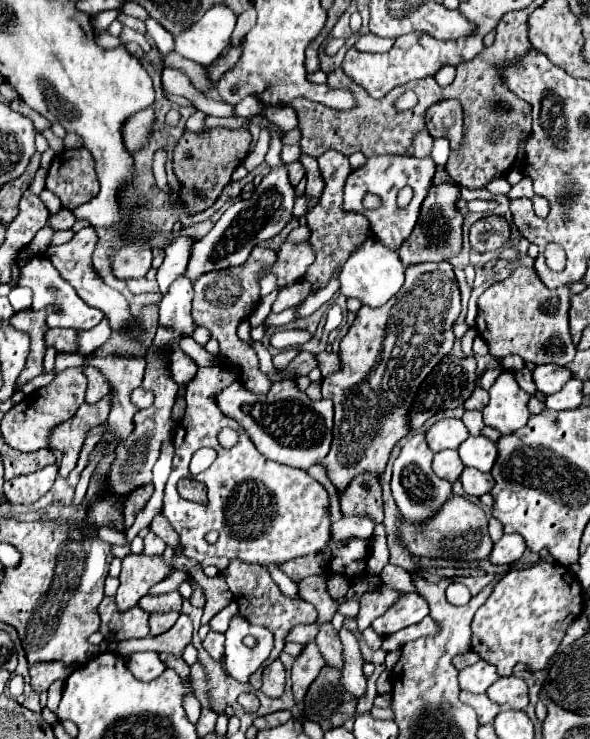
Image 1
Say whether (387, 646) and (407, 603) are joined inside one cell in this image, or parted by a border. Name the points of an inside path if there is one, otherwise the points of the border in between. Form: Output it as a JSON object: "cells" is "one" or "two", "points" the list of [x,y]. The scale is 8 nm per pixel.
{"cells":"two","points":[[384,637],[394,634],[394,632],[406,628],[406,626],[417,624],[425,617],[429,618]]}

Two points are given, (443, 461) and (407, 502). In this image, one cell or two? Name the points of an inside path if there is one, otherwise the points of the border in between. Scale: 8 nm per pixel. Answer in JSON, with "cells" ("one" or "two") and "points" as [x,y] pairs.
{"cells":"two","points":[[434,453],[432,470],[434,470],[434,472],[440,478],[448,480],[448,482],[452,483]]}

